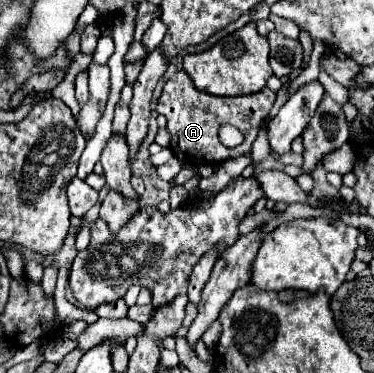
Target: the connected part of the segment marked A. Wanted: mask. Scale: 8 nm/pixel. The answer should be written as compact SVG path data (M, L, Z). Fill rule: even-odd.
M180 69L180 71L176 71L176 75L172 79L166 81L164 91L158 99L156 111L168 119L168 131L172 135L170 149L182 165L190 165L190 167L220 165L226 159L234 159L234 157L242 157L242 155L250 153L252 143L258 135L258 129L260 129L262 121L266 119L266 115L270 113L274 99L276 99L276 93L270 91L268 87L264 87L258 93L242 95L242 97L214 97L214 95L198 91L194 87L192 79L188 77L188 73ZM224 123L234 125L244 135L244 141L234 149L222 145L222 141L218 137L218 129Z

